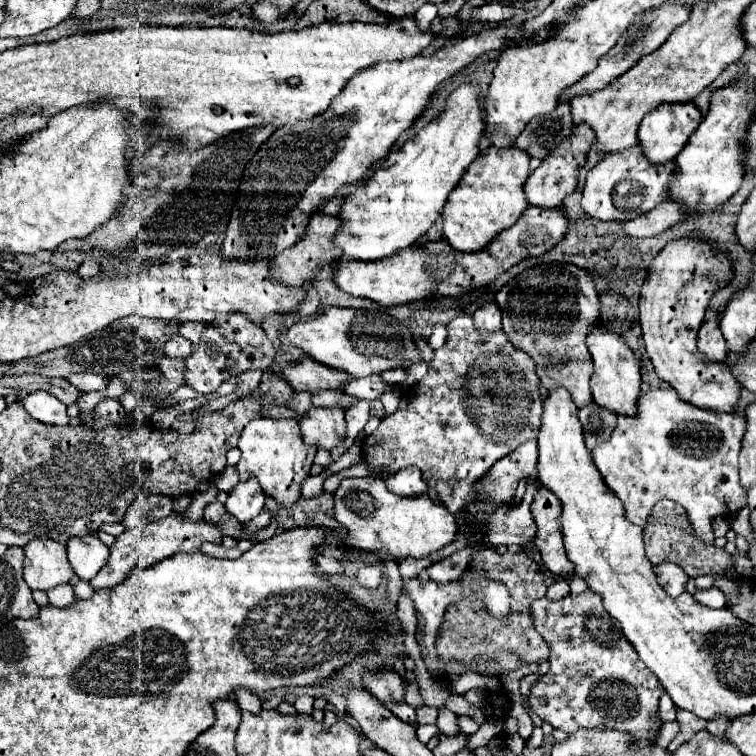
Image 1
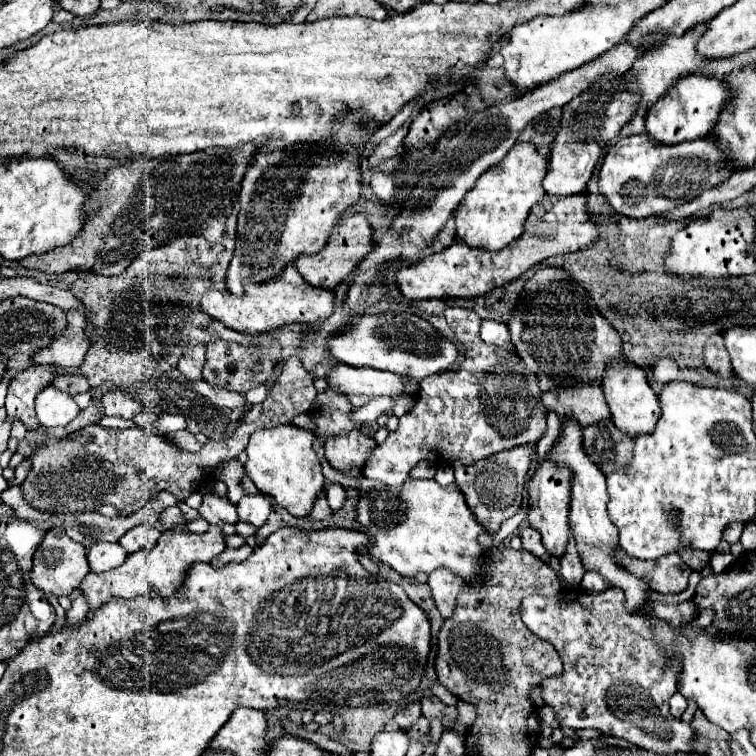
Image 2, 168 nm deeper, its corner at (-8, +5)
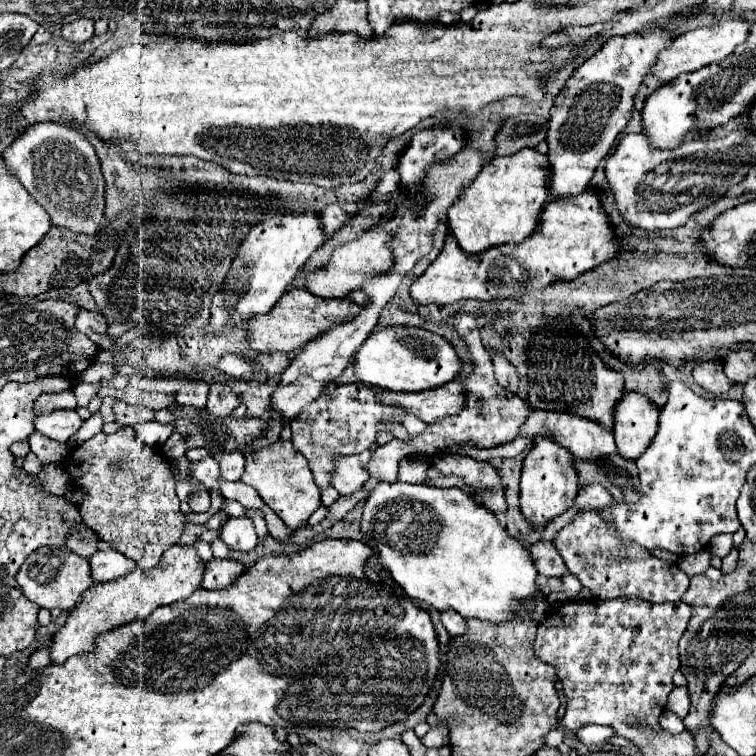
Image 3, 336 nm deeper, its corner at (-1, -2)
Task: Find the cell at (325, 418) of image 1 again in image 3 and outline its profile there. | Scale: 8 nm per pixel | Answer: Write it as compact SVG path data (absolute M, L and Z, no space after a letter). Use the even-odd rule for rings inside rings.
M365 450L357 456L337 456L333 460L333 476L331 476L331 486L339 490L341 496L353 494L363 486L363 482L369 478L367 474L367 462L371 458L371 452Z

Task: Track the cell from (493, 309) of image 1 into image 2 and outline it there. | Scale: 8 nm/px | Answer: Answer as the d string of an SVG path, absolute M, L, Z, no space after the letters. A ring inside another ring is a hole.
M482 321L482 329L480 329L480 335L484 341L488 341L490 345L496 345L500 349L506 349L506 351L514 351L514 345L510 341L510 333L508 333L508 327L498 323L498 321Z

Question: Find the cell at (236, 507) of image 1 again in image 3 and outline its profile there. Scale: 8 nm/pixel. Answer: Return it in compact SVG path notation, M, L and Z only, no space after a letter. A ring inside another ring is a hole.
M241 516L241 518L229 518L225 526L221 528L221 540L229 544L233 550L251 550L257 546L257 532L251 522L251 518Z

